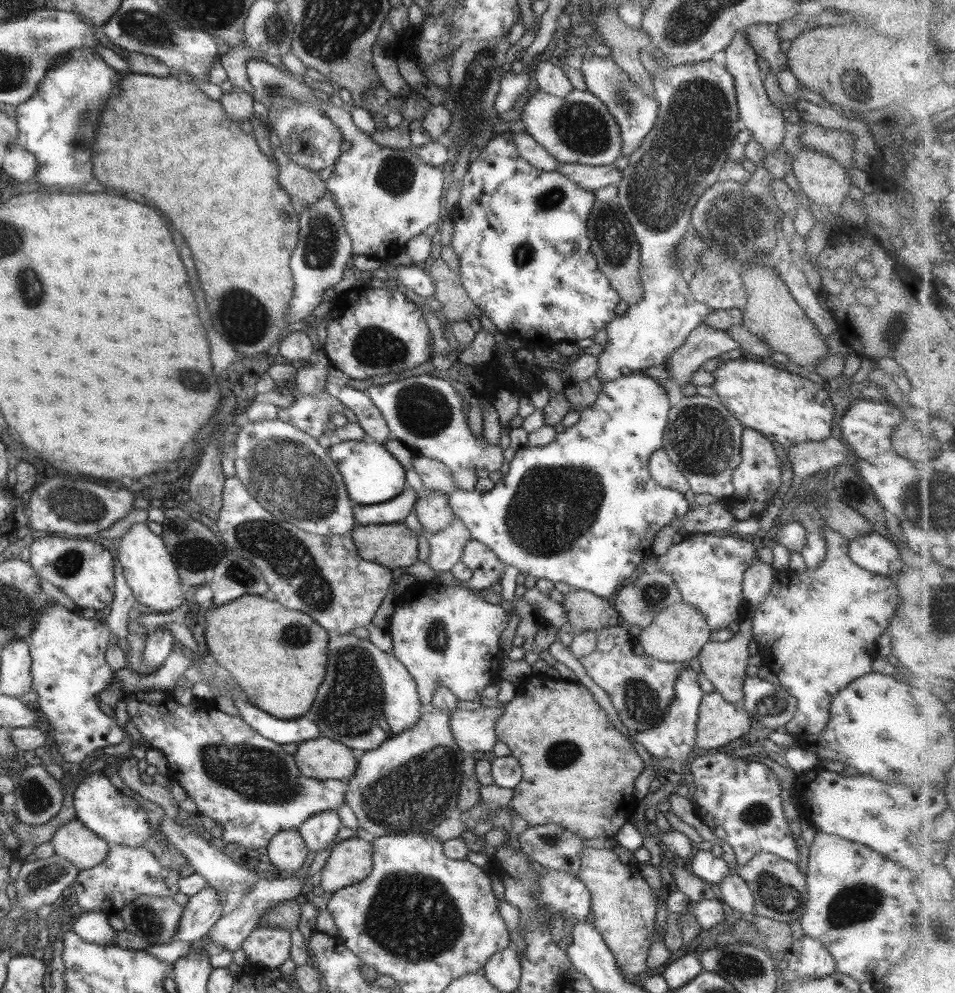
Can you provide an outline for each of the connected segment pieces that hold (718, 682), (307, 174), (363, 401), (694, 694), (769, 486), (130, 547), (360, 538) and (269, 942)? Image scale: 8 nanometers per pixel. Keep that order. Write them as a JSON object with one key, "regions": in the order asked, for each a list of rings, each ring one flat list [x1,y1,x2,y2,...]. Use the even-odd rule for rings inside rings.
{"regions":[[[746,618,739,621,740,632,727,642,711,641,706,643,697,657,702,667,702,673,713,684,724,700,729,703,740,703,744,698,743,684,747,677,748,660,751,657,749,644,753,641,752,622]],[[280,147,273,148,279,164,278,180,298,211,304,210,316,199,327,195,326,184,317,172,312,172,292,161]],[[326,383,325,389,330,396,334,396,345,407,354,411,357,422,364,429,367,439,384,445,389,440,389,428,382,413,364,392,355,390,347,385,338,386]],[[692,668,682,670,674,683,675,693,672,702,669,704,665,715,658,721,656,726,634,731,632,741,641,744,649,753,654,762,659,762,660,758,668,756,673,762,682,762,692,754,696,745,696,725,699,719,699,706,705,692,701,689,698,676]],[[745,428,741,436,741,463,734,469,732,480,734,492,727,498,726,505,737,520,760,517,767,509,782,481,781,465,774,445,761,432]],[[147,522,134,523,120,540,120,549,116,556,123,568,127,585,138,603,152,609,156,614,175,611,186,604,182,598,181,578,174,566,174,560,163,538,150,531]],[[404,523,355,525,351,532,359,555,393,570,418,562,418,539]],[[265,926,257,927,243,942,242,948,247,960,259,971,263,971,266,967,279,968,290,959,290,931,280,928,266,928]]]}

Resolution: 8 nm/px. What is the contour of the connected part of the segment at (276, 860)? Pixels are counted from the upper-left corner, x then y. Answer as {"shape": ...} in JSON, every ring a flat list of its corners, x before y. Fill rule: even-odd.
{"shape":[[297,829,280,831,270,839,267,853,270,862,280,871,296,874,302,868,308,847]]}

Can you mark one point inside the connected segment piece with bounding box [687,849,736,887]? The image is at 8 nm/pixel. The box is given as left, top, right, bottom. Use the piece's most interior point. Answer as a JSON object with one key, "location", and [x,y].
{"location":[711,869]}

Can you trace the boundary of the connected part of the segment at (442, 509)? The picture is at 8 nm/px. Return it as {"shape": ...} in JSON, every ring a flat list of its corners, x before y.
{"shape":[[425,488,419,492,414,512,427,534,442,532,455,519,448,501,448,494]]}

